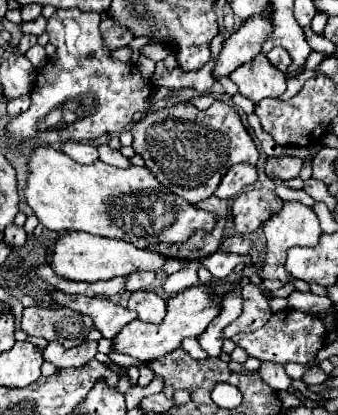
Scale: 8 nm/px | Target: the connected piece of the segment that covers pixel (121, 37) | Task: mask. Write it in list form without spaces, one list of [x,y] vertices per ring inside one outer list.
[[[102,19],[102,23],[100,23],[100,33],[102,33],[102,39],[106,41],[106,45],[112,47],[112,49],[126,47],[126,45],[134,39],[134,35],[132,35],[128,29],[120,27],[120,25],[114,23],[112,19]]]

